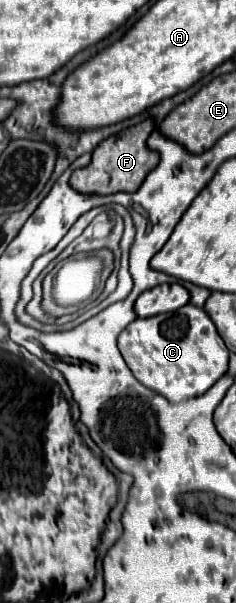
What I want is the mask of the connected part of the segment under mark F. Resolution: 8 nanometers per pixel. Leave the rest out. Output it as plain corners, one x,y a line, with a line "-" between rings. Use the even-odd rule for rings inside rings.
143,120
141,124
127,128
115,136
109,136
93,150
91,164
79,168
71,174
69,186
83,194
115,194
115,192
137,192
147,174
157,166
159,154
147,148
147,136
153,132
153,120

